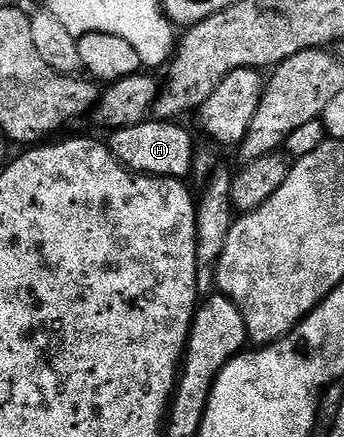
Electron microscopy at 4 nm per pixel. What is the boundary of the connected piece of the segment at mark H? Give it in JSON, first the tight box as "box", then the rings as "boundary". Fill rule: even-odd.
{"box":[107,118,195,180],"boundary":[[[150,118],[144,120],[142,124],[118,128],[108,137],[107,143],[109,149],[113,151],[113,156],[121,165],[131,172],[140,172],[143,176],[169,176],[173,180],[179,180],[188,177],[193,172],[193,158],[195,147],[193,148],[193,136],[185,128],[180,128],[180,123],[170,122],[168,120],[158,120]]]}

